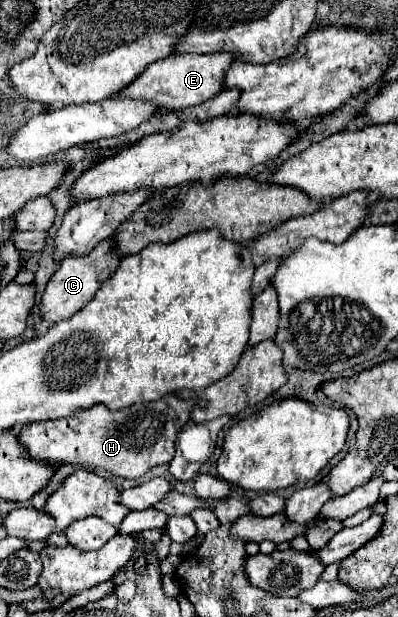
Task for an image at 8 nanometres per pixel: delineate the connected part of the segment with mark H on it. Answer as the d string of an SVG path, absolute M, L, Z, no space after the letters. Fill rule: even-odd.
M166 395L154 403L138 403L120 411L110 411L104 405L80 409L70 417L50 419L42 423L30 423L20 429L18 443L36 461L48 465L80 465L94 467L122 479L138 479L148 469L170 463L174 457L174 441L190 419L194 401L184 401L174 395Z

